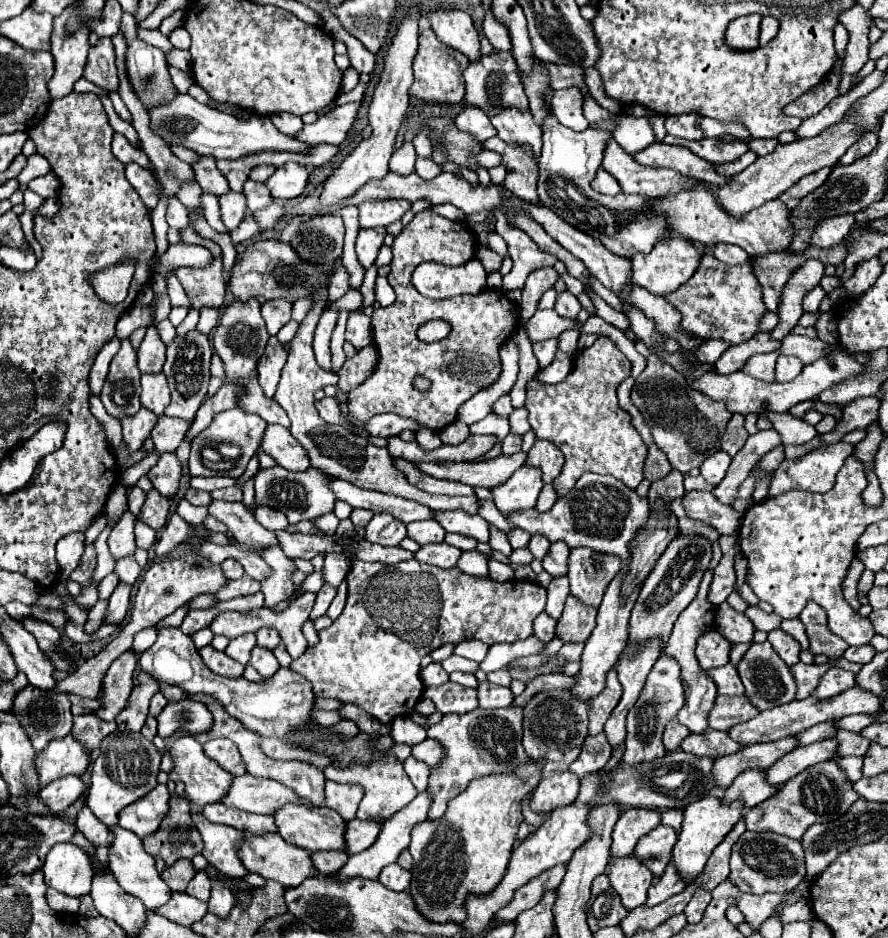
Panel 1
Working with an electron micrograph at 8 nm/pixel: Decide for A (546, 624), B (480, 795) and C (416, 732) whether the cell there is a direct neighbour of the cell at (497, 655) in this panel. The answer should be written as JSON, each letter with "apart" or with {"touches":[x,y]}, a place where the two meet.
{"A":{"touches":[538,638]},"B":"apart","C":"apart"}

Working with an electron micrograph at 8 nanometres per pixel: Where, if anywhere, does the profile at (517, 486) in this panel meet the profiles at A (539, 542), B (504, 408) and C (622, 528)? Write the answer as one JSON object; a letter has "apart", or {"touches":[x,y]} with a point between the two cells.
{"A":"apart","B":"apart","C":{"touches":[520,510]}}

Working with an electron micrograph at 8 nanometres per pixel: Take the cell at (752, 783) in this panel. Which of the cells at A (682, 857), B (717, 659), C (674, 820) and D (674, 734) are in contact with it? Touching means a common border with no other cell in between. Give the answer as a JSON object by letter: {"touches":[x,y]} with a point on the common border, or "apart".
{"A":{"touches":[734,800]},"B":"apart","C":"apart","D":"apart"}

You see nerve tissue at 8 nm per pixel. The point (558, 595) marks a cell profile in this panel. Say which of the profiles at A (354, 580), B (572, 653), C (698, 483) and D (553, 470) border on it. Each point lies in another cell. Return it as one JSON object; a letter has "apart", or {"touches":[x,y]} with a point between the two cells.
{"A":{"touches":[545,599]},"B":"apart","C":"apart","D":"apart"}

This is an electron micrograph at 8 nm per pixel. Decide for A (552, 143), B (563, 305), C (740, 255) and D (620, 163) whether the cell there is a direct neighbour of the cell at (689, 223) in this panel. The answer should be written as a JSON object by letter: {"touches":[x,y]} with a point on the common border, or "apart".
{"A":{"touches":[663,214]},"B":"apart","C":{"touches":[732,243]},"D":{"touches":[680,192]}}

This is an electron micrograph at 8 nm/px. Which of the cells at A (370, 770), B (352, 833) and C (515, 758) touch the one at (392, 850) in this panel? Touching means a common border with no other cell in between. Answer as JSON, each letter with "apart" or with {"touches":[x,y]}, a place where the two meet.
{"A":{"touches":[402,808]},"B":{"touches":[371,845]},"C":{"touches":[431,802]}}

